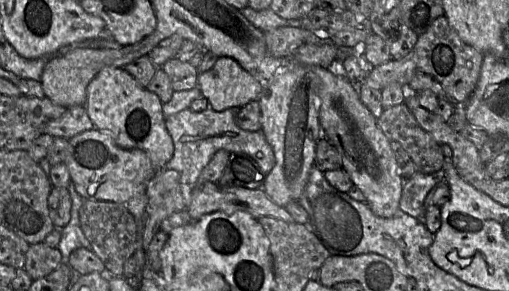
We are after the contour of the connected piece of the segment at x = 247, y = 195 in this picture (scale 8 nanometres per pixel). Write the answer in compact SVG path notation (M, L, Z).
M206 182L199 189L193 189L187 212L193 220L215 211L234 213L247 212L255 219L273 217L288 223L294 222L285 207L275 204L263 189L224 186Z

